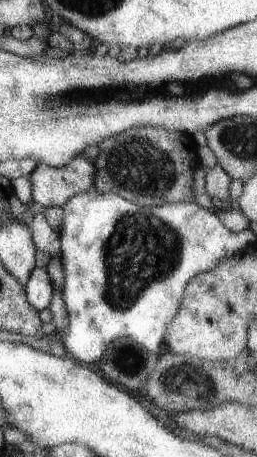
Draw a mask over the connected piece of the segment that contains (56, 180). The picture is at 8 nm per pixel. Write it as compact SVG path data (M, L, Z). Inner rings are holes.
M85 155L60 168L38 163L30 175L33 202L42 208L61 207L75 194L92 188L95 172L94 163Z

